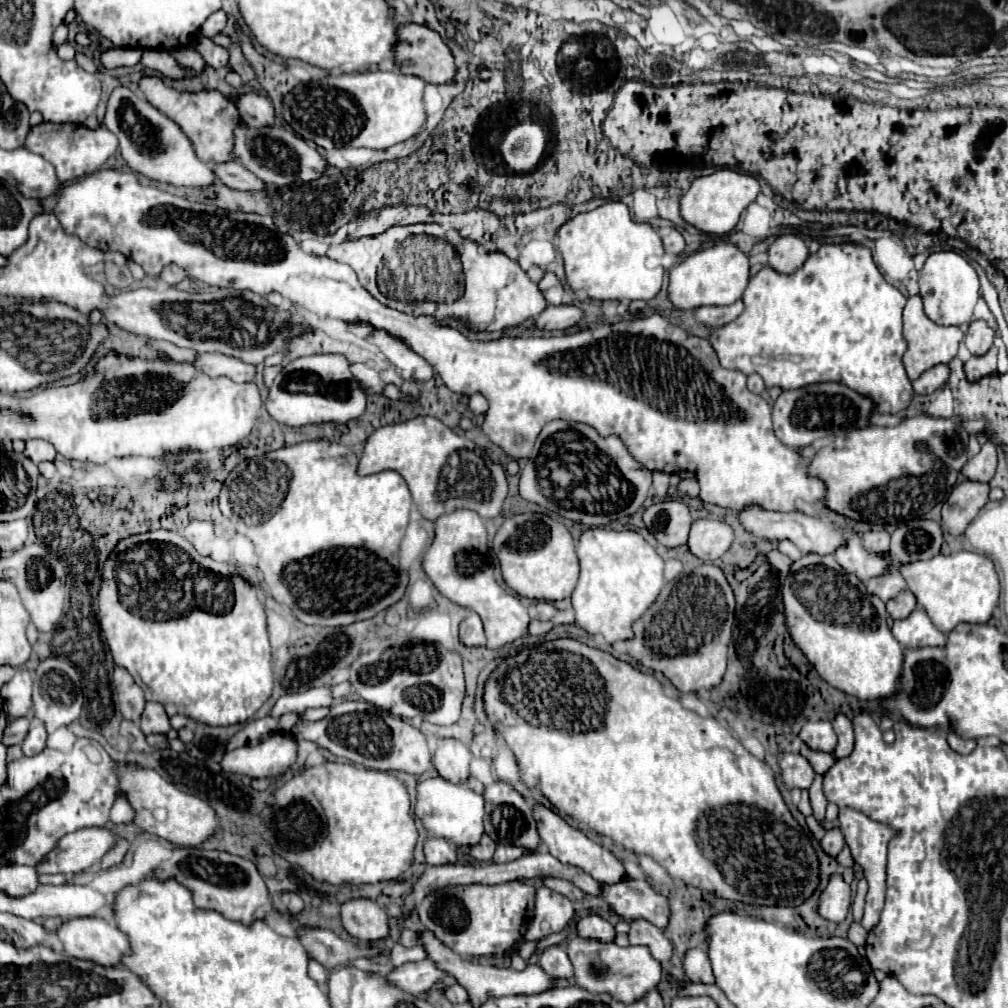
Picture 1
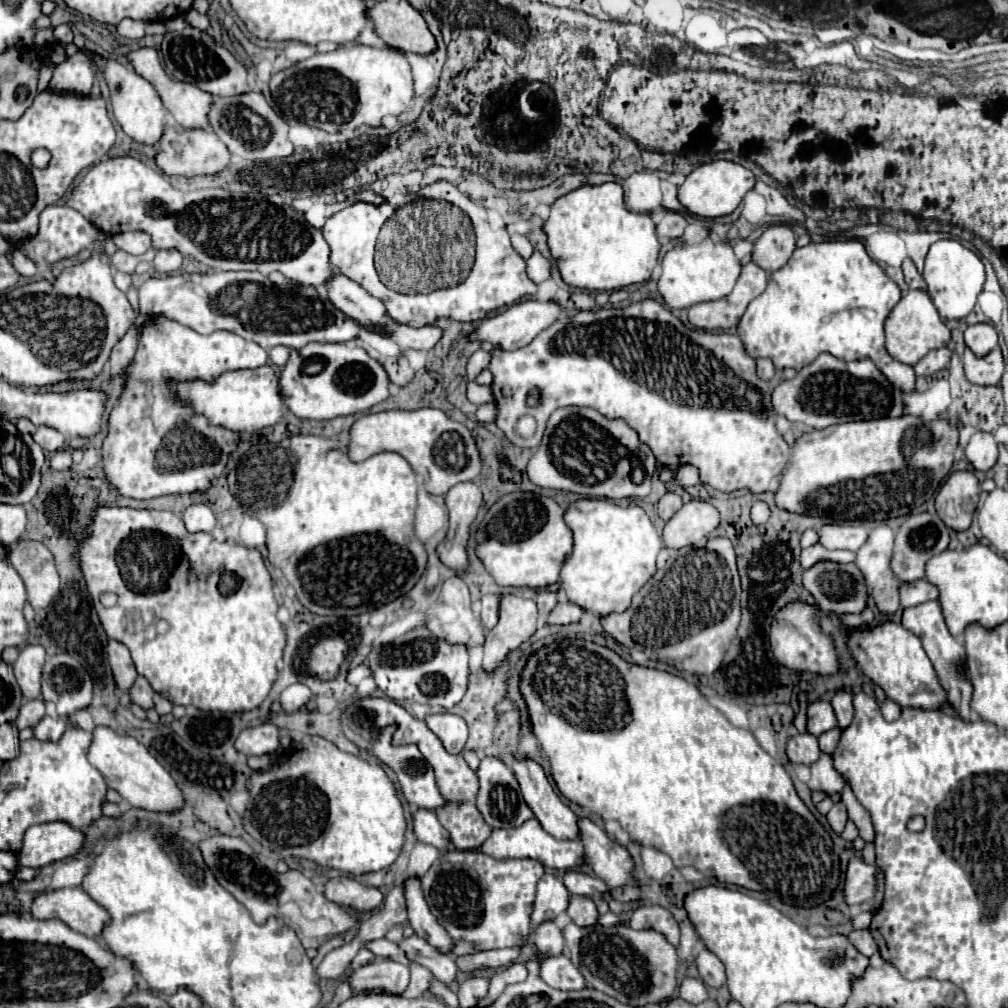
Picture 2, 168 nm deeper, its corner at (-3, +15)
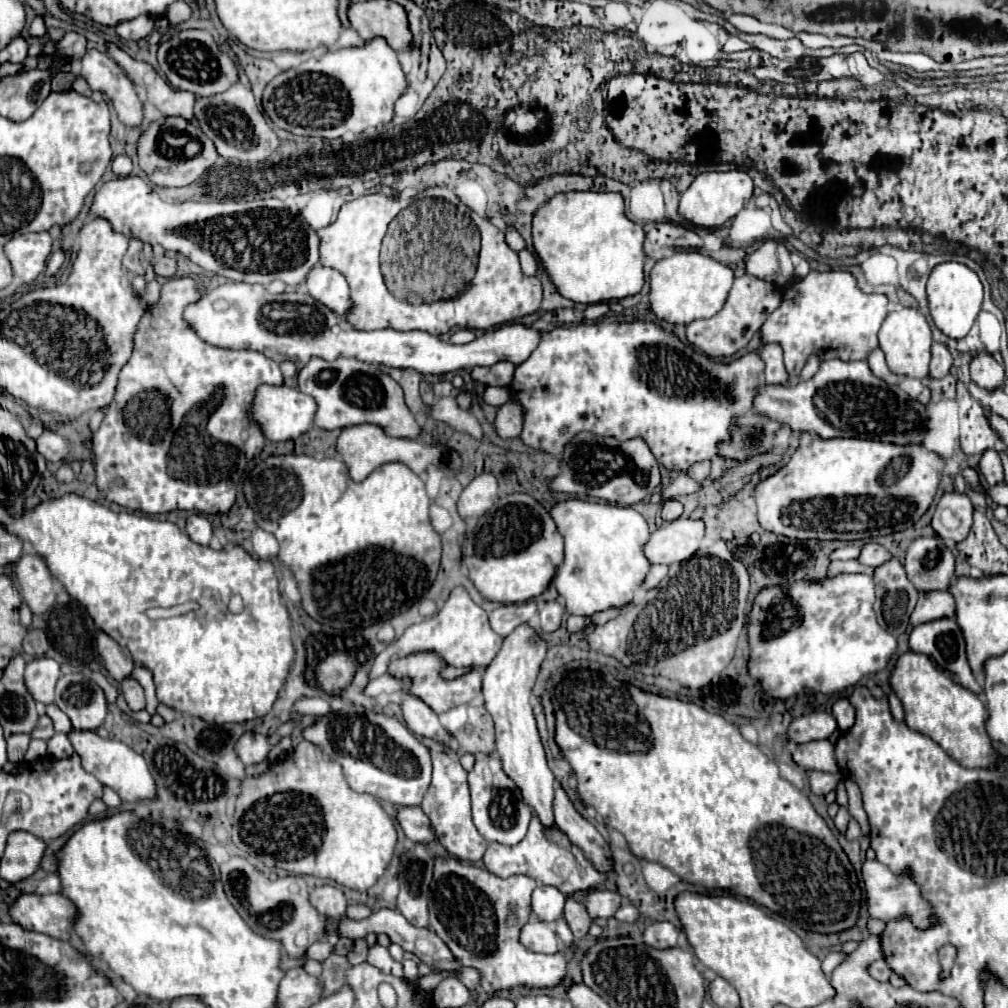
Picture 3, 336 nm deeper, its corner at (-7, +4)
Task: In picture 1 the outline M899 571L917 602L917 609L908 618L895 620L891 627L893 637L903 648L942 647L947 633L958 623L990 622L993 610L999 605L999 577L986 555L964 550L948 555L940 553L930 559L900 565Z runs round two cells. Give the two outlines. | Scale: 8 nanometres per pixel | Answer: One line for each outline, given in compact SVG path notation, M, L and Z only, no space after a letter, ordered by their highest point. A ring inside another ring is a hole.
M964 550L948 555L940 553L930 559L900 565L899 571L907 590L915 595L917 608L922 608L934 626L945 634L960 622L990 622L993 610L999 605L999 577L993 562L986 555Z
M922 608L912 611L908 618L894 621L891 633L903 648L942 647L947 641L947 634L937 629Z

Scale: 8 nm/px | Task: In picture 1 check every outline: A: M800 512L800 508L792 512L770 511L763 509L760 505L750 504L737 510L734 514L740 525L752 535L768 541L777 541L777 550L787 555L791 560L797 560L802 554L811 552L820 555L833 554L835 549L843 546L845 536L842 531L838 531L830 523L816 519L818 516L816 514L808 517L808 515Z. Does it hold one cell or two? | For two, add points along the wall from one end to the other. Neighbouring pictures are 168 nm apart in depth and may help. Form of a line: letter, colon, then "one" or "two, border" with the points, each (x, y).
A: two, border (778, 542), (781, 539), (789, 539), (802, 553)

